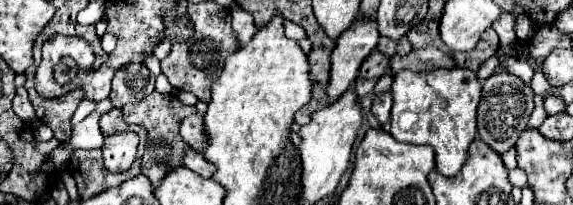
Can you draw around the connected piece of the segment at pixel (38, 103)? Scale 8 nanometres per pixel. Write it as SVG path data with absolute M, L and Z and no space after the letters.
M36 41L34 43L34 63L26 71L28 79L26 79L24 87L34 105L36 117L54 131L54 137L60 143L66 143L66 141L70 141L70 121L72 121L72 115L74 115L78 103L82 101L82 91L74 89L58 99L42 99L42 95L38 95L38 91L34 91L34 71L40 65L40 47L42 47L42 43Z

